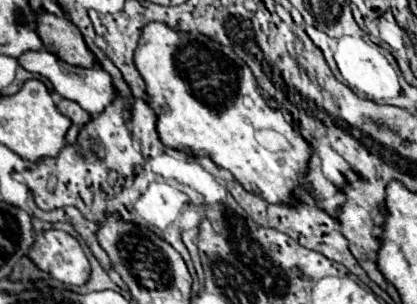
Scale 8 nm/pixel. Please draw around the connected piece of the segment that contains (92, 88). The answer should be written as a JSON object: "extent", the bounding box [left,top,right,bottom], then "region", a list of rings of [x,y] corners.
{"extent":[18,50,114,116],"region":[[[42,50],[42,52],[26,52],[18,58],[20,66],[26,68],[28,72],[34,72],[34,74],[40,74],[44,78],[48,78],[54,86],[54,90],[62,96],[62,98],[68,98],[68,100],[74,100],[76,104],[80,104],[90,116],[96,116],[100,114],[114,98],[114,88],[112,88],[112,80],[110,80],[110,74],[104,72],[98,64],[94,64],[92,68],[80,68],[80,66],[70,66],[66,62],[62,62],[60,58],[56,58],[54,54]]]}

